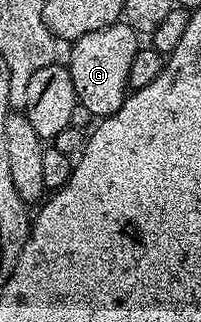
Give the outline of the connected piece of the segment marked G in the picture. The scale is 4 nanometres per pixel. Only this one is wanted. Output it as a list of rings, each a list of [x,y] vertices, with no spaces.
[[[119,22],[104,26],[104,30],[92,30],[84,38],[73,41],[68,59],[72,74],[72,86],[78,95],[78,103],[87,108],[96,118],[105,118],[116,114],[128,95],[128,70],[132,67],[132,58],[136,58],[140,47],[139,33],[129,24]]]

